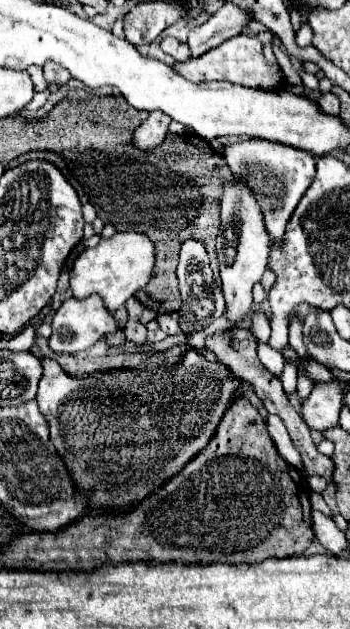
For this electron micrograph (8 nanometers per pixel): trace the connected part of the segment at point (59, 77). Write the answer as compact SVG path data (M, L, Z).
M45 62L43 70L45 70L45 78L47 78L49 84L61 86L61 84L65 84L71 78L69 70L63 68L63 66L59 66L59 64L55 64L55 62Z

